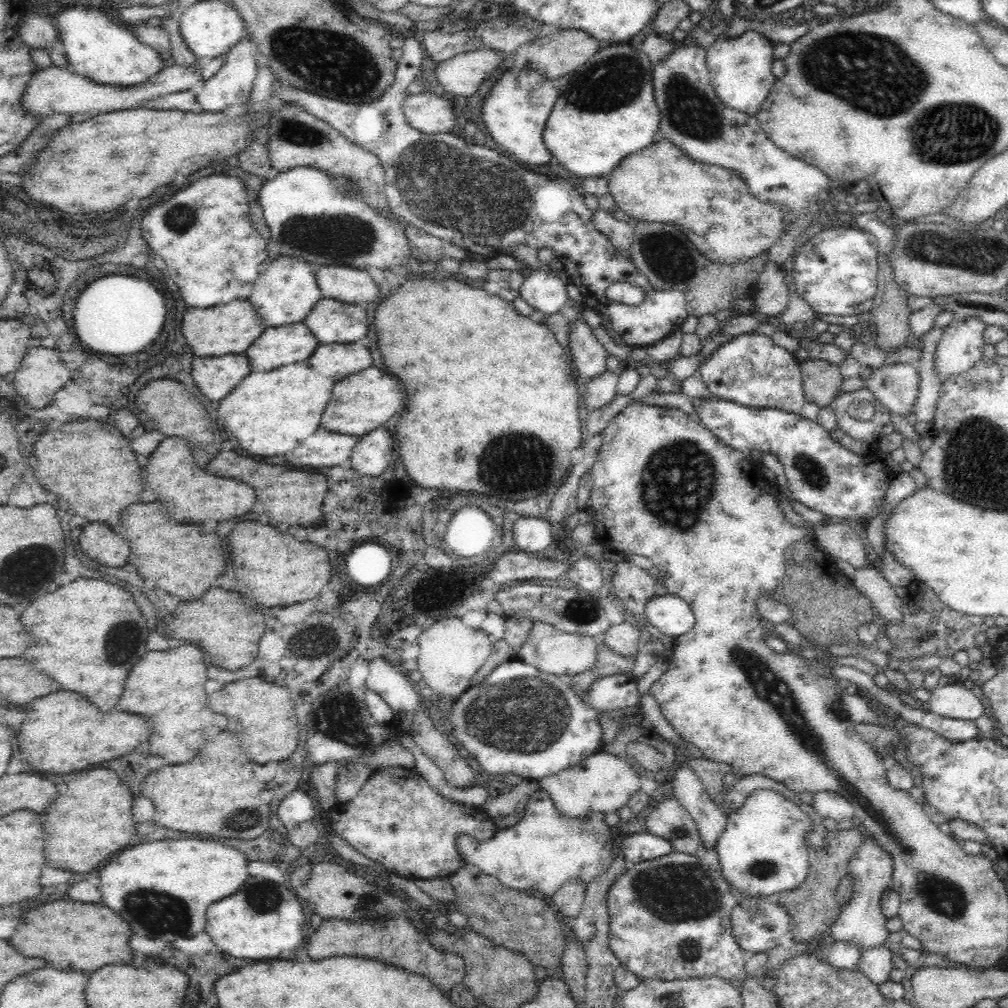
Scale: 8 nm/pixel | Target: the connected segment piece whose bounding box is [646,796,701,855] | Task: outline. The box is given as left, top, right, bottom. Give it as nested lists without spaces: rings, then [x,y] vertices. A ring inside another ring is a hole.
[[[673,796],[652,809],[646,818],[646,829],[654,836],[670,839],[674,851],[694,855],[701,845],[695,820]]]

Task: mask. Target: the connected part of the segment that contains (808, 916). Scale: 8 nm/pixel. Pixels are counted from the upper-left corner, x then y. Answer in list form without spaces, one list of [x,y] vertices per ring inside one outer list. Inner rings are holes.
[[[859,825],[849,829],[835,829],[826,831],[823,847],[814,849],[817,860],[809,866],[808,874],[800,886],[776,895],[778,903],[786,907],[790,913],[791,924],[798,929],[794,936],[795,942],[806,942],[808,945],[817,942],[825,932],[830,932],[835,920],[839,916],[840,906],[835,894],[840,881],[848,874],[850,857],[863,843],[864,832]]]

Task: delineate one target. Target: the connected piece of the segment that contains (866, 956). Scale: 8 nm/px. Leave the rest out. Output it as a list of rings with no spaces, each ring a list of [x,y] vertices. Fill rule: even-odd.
[[[878,946],[863,950],[857,969],[880,986],[889,981],[890,972],[897,964],[897,955],[888,946]]]

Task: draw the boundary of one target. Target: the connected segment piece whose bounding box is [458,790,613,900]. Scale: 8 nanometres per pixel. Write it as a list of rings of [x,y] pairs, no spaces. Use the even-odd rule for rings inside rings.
[[[544,790],[533,792],[526,800],[524,816],[511,827],[497,829],[491,839],[480,842],[460,834],[458,850],[463,860],[488,875],[496,876],[506,887],[538,892],[548,900],[565,882],[588,884],[611,865],[612,827],[604,821],[604,813],[595,812],[584,823],[573,823],[559,815]]]

